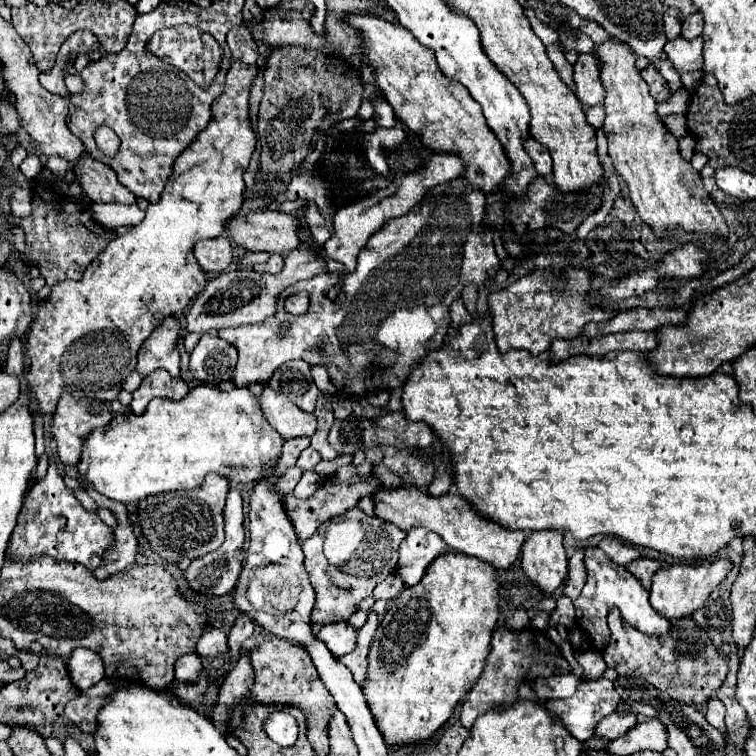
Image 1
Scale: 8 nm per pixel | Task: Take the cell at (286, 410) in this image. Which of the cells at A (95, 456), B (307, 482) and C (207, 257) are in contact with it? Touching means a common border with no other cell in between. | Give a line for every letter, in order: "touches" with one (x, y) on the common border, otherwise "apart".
A: touches (267, 419)
B: apart
C: apart

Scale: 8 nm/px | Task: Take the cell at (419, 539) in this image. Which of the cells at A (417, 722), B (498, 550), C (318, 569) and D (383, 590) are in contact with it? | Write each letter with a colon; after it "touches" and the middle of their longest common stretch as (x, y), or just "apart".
A: touches (427, 567)
B: touches (433, 532)
C: touches (398, 552)
D: touches (401, 578)

